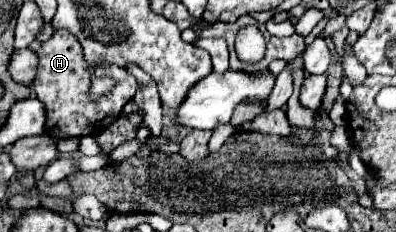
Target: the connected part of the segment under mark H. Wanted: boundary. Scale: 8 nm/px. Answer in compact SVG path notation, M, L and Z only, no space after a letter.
M57 30L47 42L43 42L43 46L35 54L39 56L39 66L37 76L33 80L33 90L47 112L45 134L57 140L73 136L95 136L103 132L103 128L107 128L111 122L119 118L123 106L137 92L137 80L125 68L117 68L117 64L93 64L93 72L97 76L113 76L117 84L111 94L91 102L87 96L91 86L89 64L85 64L79 40L69 30Z

